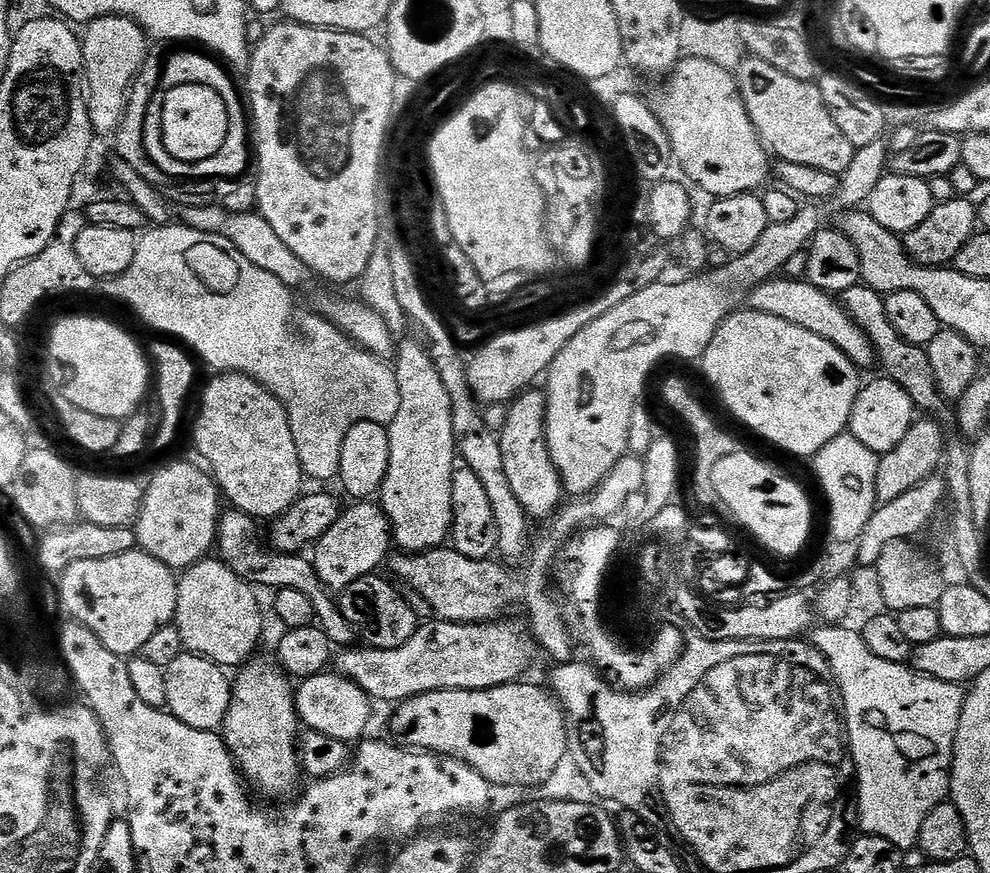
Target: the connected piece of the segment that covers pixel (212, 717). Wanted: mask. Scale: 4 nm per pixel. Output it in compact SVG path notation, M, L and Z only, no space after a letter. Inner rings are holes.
M185 654L174 658L170 666L165 668L167 711L176 716L186 726L194 726L194 730L215 732L223 725L226 710L230 710L233 681L225 669L201 656Z

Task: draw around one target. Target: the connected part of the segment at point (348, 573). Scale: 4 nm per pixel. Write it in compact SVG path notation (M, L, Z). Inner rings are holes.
M352 502L348 505L341 511L338 522L334 522L334 526L326 530L322 539L316 541L310 556L318 578L329 590L343 590L346 586L358 582L358 578L373 575L379 569L376 567L384 559L384 563L389 559L388 547L391 549L394 544L388 515L379 503Z

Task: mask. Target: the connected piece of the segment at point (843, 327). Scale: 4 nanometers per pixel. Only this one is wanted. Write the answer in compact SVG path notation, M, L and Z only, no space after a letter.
M773 278L762 282L747 293L746 304L751 311L770 314L774 318L782 318L782 322L794 322L794 326L802 326L802 330L810 330L810 334L818 334L818 338L826 338L850 362L861 370L877 363L875 347L867 334L859 328L854 318L847 313L839 299L823 292L806 278Z

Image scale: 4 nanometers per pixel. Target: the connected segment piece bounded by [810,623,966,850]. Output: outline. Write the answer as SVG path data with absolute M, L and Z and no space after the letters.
M825 623L823 626L813 627L810 632L811 636L811 647L817 648L824 655L832 671L832 677L836 679L836 687L840 690L840 699L844 709L844 725L848 728L848 751L852 754L851 767L854 769L854 800L858 805L859 831L866 836L886 838L894 846L903 850L915 849L918 845L918 834L922 834L922 822L926 822L926 814L930 814L930 810L934 810L934 806L945 803L952 791L952 755L958 734L958 722L962 718L964 709L965 689L959 684L938 682L934 678L923 676L921 672L912 671L908 664L895 664L885 662L883 658L877 658L874 654L870 654L870 646L866 646L861 633L844 630L839 623Z

